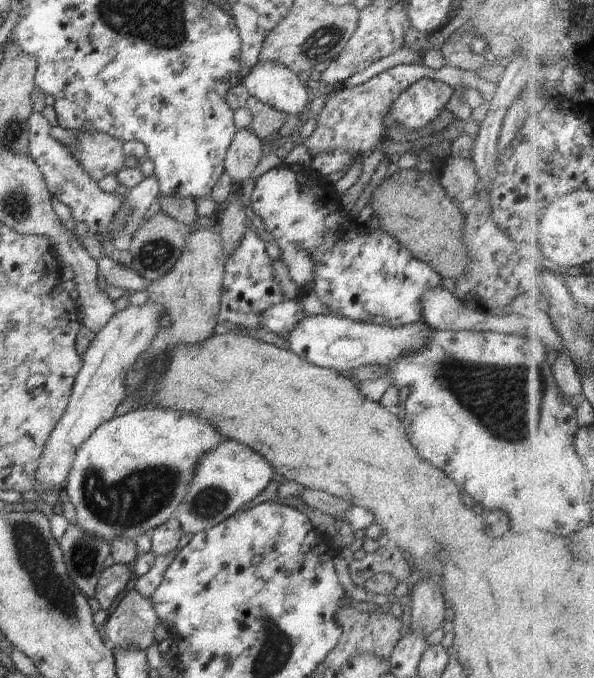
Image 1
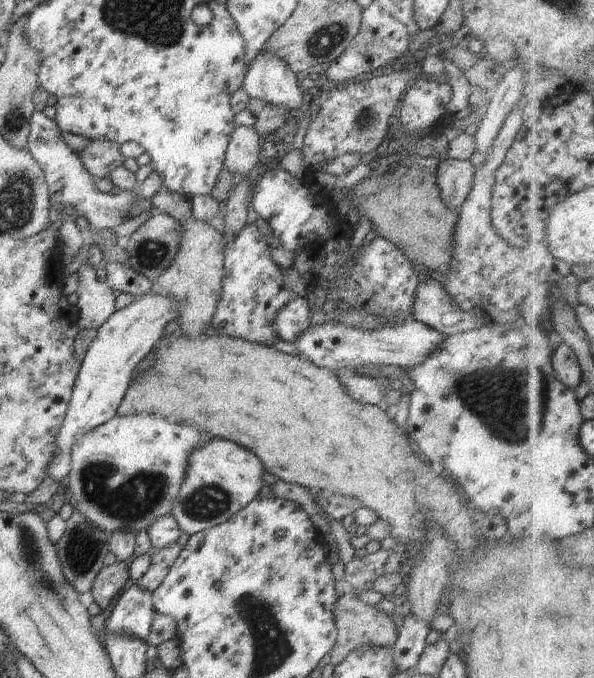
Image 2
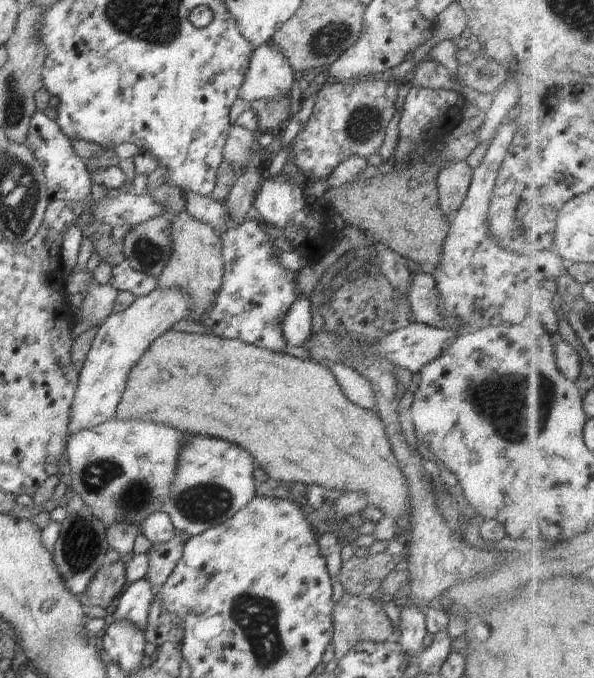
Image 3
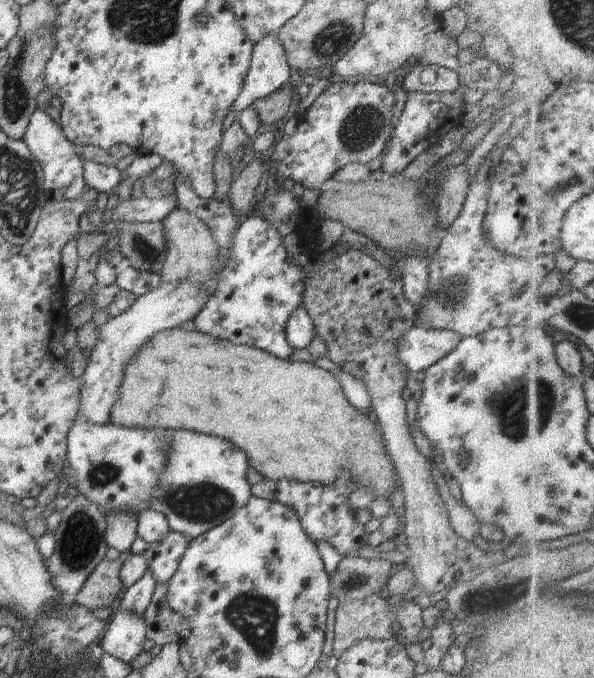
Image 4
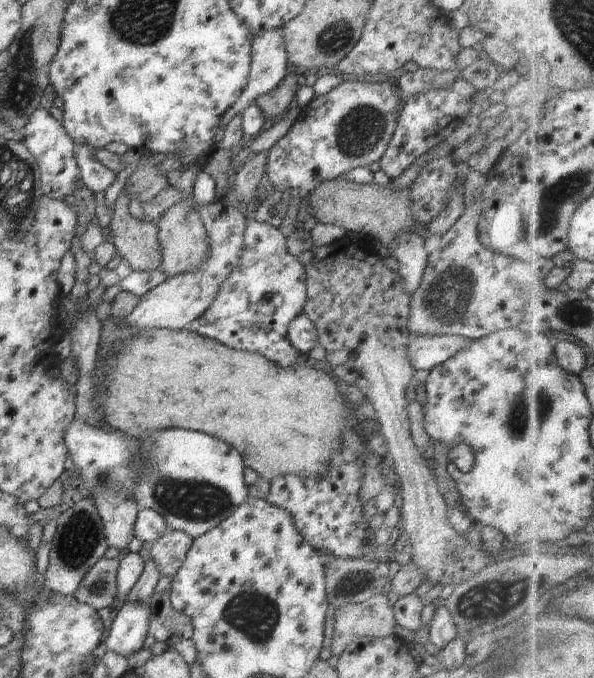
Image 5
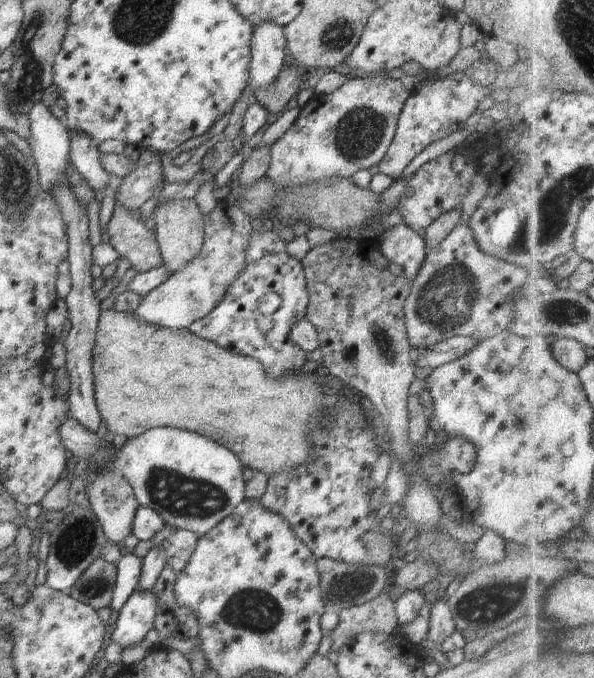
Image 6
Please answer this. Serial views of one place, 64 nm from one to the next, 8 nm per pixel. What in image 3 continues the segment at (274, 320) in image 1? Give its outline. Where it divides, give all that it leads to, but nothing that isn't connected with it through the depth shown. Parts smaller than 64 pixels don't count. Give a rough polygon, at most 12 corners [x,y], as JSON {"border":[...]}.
{"border":[[302,296],[282,320],[290,346],[304,346],[312,336],[310,301]]}

